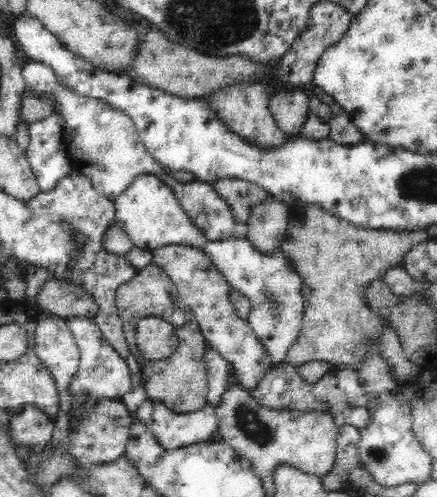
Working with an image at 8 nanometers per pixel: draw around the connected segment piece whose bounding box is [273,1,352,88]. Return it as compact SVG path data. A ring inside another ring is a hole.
M327 1L317 3L310 10L310 26L306 26L306 30L296 38L292 48L281 58L273 73L274 80L282 84L296 84L296 86L305 84L309 88L320 55L344 36L351 22L351 14L342 7Z

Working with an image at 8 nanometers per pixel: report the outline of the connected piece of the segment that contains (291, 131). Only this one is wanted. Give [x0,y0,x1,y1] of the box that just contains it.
[268,90,311,138]

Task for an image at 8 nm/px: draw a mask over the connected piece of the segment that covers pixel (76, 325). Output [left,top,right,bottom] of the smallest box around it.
[66,317,132,401]

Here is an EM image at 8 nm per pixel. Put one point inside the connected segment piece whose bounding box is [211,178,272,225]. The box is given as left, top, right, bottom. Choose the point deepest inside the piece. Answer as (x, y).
(240, 195)

